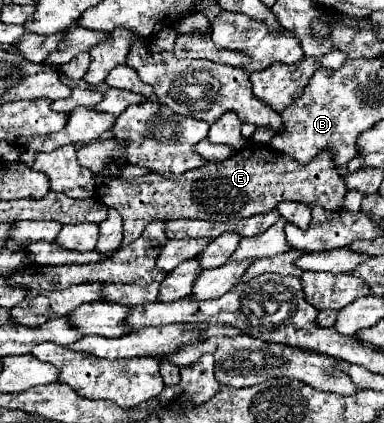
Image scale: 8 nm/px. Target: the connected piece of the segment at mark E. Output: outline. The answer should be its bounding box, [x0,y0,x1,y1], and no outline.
[101,143,347,245]

